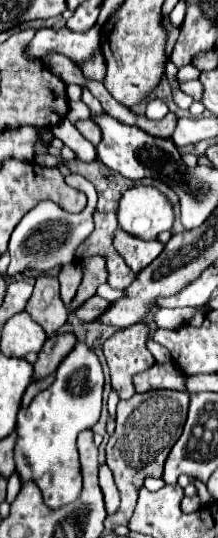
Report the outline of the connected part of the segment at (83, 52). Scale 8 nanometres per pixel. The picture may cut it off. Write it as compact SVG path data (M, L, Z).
M93 25L89 31L71 31L69 27L61 27L57 31L53 29L37 29L27 53L31 57L43 59L43 55L51 51L59 51L67 55L77 65L83 65L85 61L93 59L93 55L99 51L99 25Z

